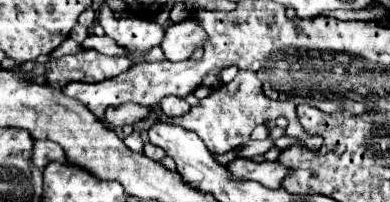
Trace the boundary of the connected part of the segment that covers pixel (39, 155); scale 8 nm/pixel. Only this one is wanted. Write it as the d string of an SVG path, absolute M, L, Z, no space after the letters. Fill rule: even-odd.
M35 140L33 144L33 164L43 170L51 160L59 160L59 162L65 162L65 152L61 146L57 146L55 142L49 142L49 140Z

